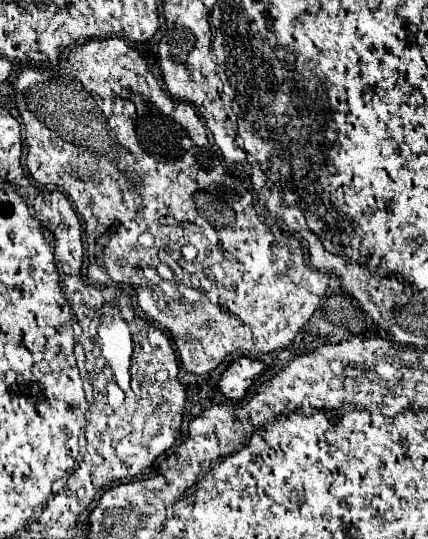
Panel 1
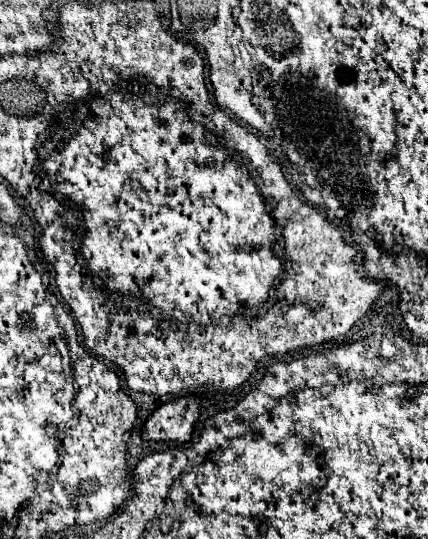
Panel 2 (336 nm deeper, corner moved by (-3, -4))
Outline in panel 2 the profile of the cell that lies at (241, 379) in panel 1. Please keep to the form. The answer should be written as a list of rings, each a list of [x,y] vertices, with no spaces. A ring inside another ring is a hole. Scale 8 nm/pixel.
[[[178,398],[160,406],[142,426],[142,440],[188,442],[200,414],[200,398]]]

